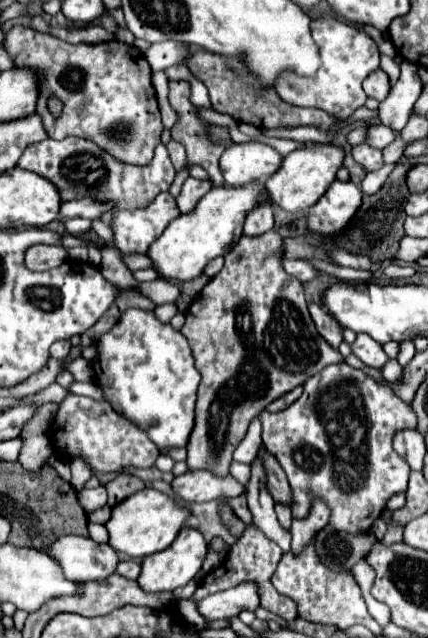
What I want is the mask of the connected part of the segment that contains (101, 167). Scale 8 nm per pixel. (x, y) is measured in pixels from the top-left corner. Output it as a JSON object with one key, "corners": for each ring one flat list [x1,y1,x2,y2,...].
{"corners":[[65,137,61,141,45,139,39,143,29,145,21,159,17,161,17,167,33,171,47,181,55,183,61,201,71,199,95,199,103,203,113,203,113,209,103,213,99,219,111,227,115,213,123,209,145,209,147,203,151,203,159,193,167,191,175,179,175,169,171,165,167,147,161,143,155,149,155,157,149,165,127,165,119,159,115,159,111,153,101,149,97,143,91,143,89,139,81,137]]}

